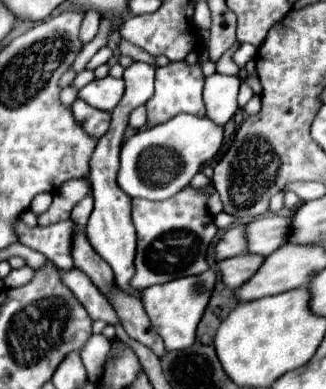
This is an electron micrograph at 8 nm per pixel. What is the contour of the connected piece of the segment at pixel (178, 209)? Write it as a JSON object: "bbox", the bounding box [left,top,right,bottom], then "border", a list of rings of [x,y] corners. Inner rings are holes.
{"bbox":[130,187,218,291],"border":[[[188,187],[166,201],[132,199],[132,219],[138,233],[138,247],[134,259],[136,273],[130,281],[132,289],[140,291],[156,283],[168,283],[172,279],[200,275],[208,269],[204,253],[214,235],[218,233],[212,223],[212,215],[206,209],[210,193],[212,187],[206,193],[198,193],[196,189]]]}

